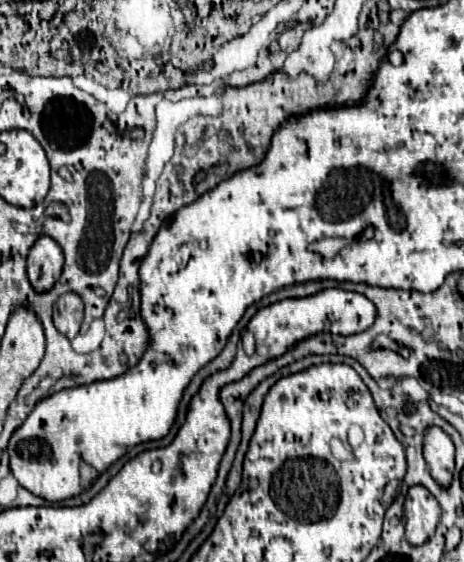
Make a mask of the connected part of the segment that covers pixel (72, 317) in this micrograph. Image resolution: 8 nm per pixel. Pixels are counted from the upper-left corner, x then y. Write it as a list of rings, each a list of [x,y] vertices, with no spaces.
[[[66,292],[58,298],[56,310],[54,310],[54,326],[68,338],[72,340],[84,320],[84,304],[78,294]]]

